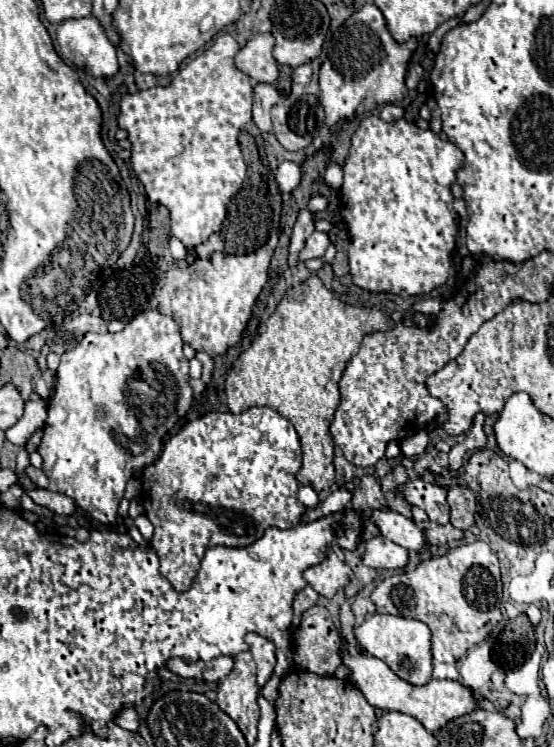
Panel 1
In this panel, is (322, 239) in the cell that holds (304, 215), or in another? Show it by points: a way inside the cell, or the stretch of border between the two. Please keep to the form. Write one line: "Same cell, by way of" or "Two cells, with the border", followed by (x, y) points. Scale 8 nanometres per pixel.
Two cells, with the border (299, 262), (298, 254), (300, 253), (300, 250), (302, 250), (302, 248), (305, 246), (305, 241), (307, 240), (307, 237), (310, 237), (315, 230)

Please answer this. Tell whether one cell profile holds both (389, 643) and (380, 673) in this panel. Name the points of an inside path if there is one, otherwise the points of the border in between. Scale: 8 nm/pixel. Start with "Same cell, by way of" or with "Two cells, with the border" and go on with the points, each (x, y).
Two cells, with the border (360, 650), (366, 651), (368, 654), (382, 660), (396, 676), (414, 686), (425, 686), (433, 679)

